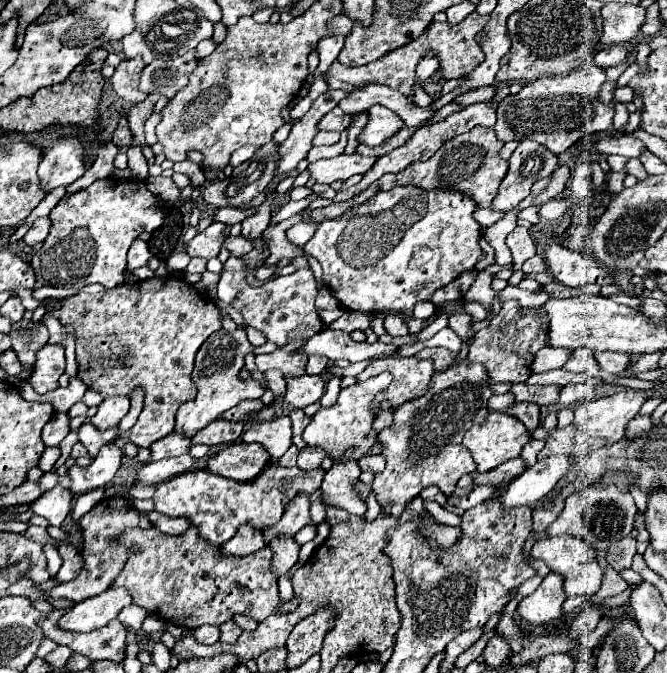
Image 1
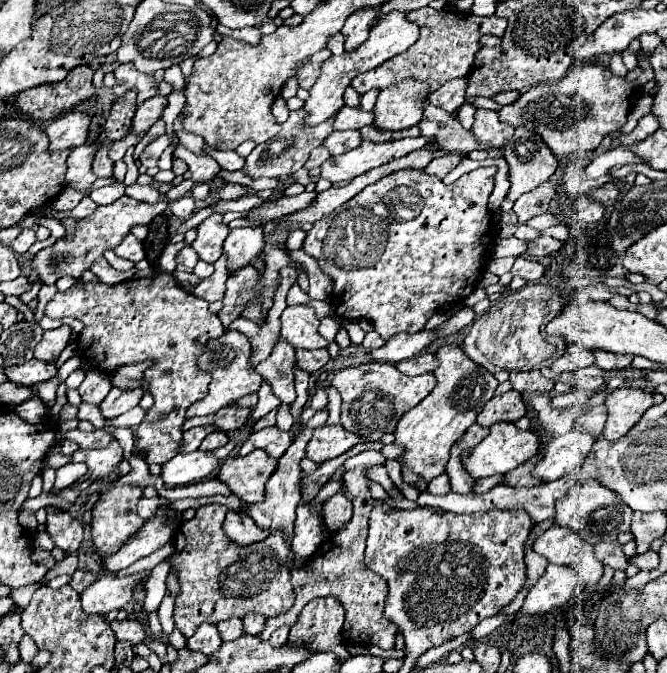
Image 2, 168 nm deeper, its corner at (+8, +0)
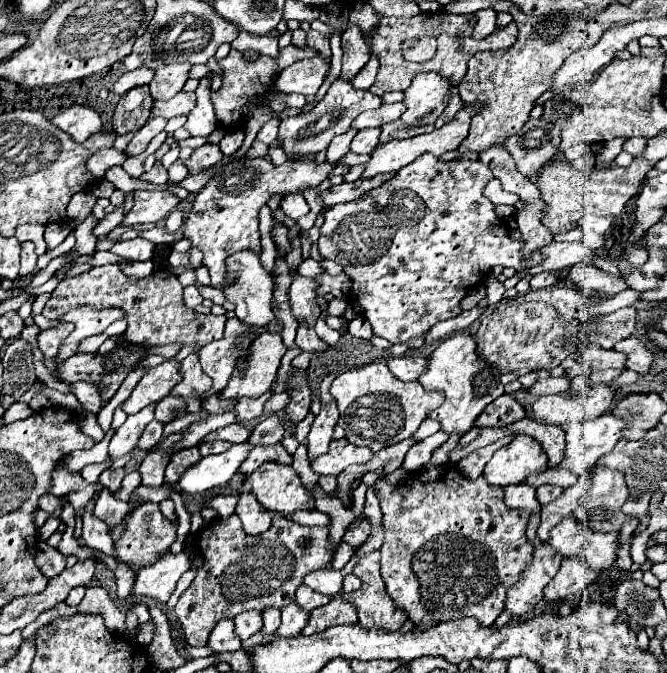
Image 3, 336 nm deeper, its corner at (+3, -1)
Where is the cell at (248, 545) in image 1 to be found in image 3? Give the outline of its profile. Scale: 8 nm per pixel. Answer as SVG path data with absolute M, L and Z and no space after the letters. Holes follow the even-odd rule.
M245 485L241 491L241 499L237 505L237 515L243 523L243 529L247 535L261 535L271 527L271 513L261 507L261 503L255 499L251 489Z

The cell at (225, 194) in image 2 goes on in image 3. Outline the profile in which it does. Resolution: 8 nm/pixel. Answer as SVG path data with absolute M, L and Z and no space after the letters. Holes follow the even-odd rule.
M241 155L215 171L215 175L197 193L197 199L183 223L183 235L203 251L203 263L209 269L211 287L223 289L227 285L227 257L237 251L261 253L259 211L273 195L295 195L309 187L319 187L329 177L331 169L335 169L335 163L329 161L315 163L313 159L289 159L277 167L269 157Z

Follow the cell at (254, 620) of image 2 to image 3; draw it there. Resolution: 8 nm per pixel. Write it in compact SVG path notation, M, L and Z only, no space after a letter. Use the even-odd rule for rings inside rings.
M269 607L263 611L263 631L265 633L275 633L281 625L281 609Z

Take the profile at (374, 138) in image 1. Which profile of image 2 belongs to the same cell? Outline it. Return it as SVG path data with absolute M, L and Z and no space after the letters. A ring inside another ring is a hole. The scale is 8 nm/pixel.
M402 80L398 86L380 92L374 106L374 126L378 130L404 130L422 118L428 84L418 80Z

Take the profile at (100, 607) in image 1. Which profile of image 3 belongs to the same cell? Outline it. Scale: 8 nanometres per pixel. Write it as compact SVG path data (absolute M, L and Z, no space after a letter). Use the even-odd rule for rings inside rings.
M167 553L155 565L141 569L137 573L133 597L147 595L165 605L169 601L179 577L189 569L191 569L191 557L187 553L179 553L179 555Z

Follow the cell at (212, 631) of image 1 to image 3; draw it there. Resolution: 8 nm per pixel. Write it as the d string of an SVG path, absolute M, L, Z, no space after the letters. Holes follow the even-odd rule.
M233 619L219 621L219 625L213 629L213 633L209 637L209 645L207 647L211 647L215 653L241 649L241 639L235 635L235 623L233 623Z

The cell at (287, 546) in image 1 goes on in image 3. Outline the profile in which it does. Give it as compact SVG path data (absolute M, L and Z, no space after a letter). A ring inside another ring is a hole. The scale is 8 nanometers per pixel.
M329 403L329 405L323 405L319 415L315 415L313 423L311 423L311 429L309 429L309 457L311 461L323 453L329 451L329 443L331 443L331 435L333 435L333 429L337 425L337 417L339 417L339 411L337 411L337 405L335 403Z

